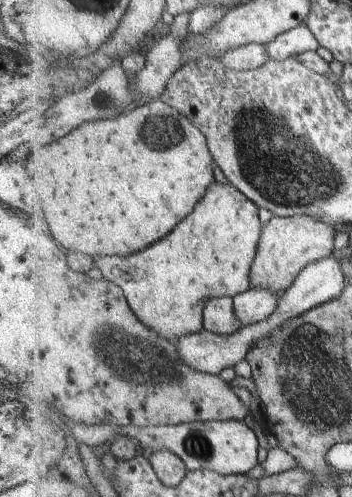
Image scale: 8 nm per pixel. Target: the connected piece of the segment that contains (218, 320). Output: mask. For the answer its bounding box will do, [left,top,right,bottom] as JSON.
[204,296,242,334]

